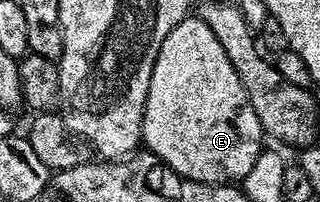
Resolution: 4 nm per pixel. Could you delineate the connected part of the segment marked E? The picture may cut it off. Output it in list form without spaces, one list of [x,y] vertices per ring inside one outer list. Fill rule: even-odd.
[[[188,17],[173,25],[173,29],[169,29],[169,37],[161,41],[153,73],[149,77],[149,93],[143,110],[142,142],[146,150],[181,177],[202,183],[231,185],[242,181],[249,169],[253,169],[260,151],[264,150],[263,139],[265,132],[261,121],[257,121],[257,113],[253,113],[245,85],[241,85],[241,77],[237,77],[233,61],[225,57],[225,49],[221,49],[217,33],[213,33],[213,29],[209,29],[209,25],[198,17]]]

